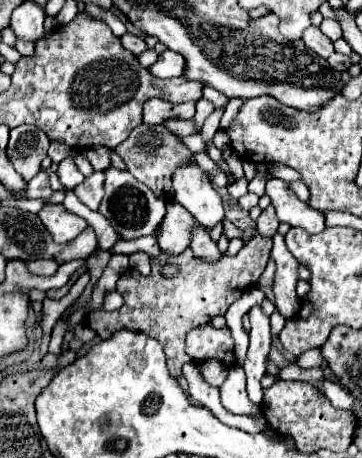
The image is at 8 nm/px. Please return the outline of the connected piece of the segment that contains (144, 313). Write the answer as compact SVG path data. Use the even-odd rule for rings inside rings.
M253 232L253 236L243 244L243 248L235 256L223 254L217 262L207 262L187 248L183 254L173 256L161 250L159 260L151 258L151 274L143 276L139 270L129 268L117 282L117 292L123 296L123 306L115 312L91 312L89 314L89 326L105 340L117 330L135 330L145 332L147 336L159 340L163 344L163 352L167 356L167 368L171 376L179 378L183 364L191 362L191 356L185 352L185 336L191 328L211 324L215 316L223 316L227 308L249 288L259 288L261 276L265 272L267 260L271 250L271 238L259 236ZM165 262L179 264L179 276L173 280L165 280L159 274L159 266Z

